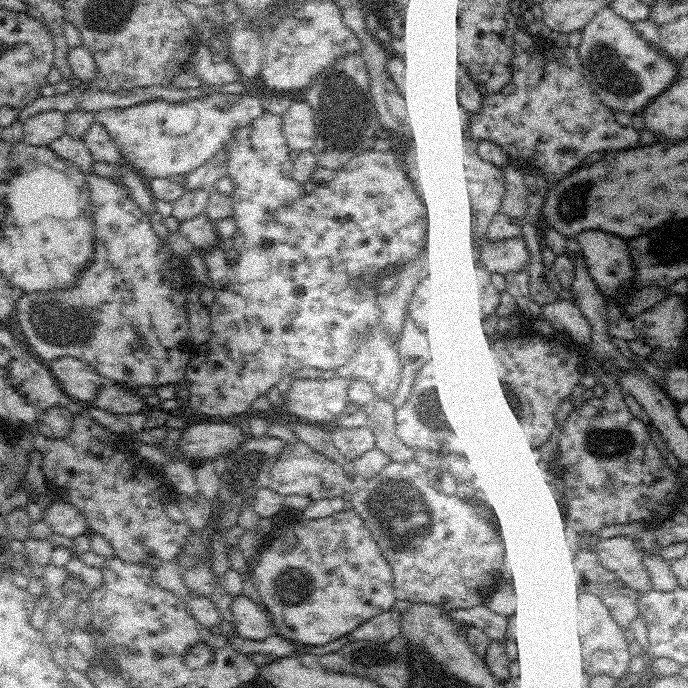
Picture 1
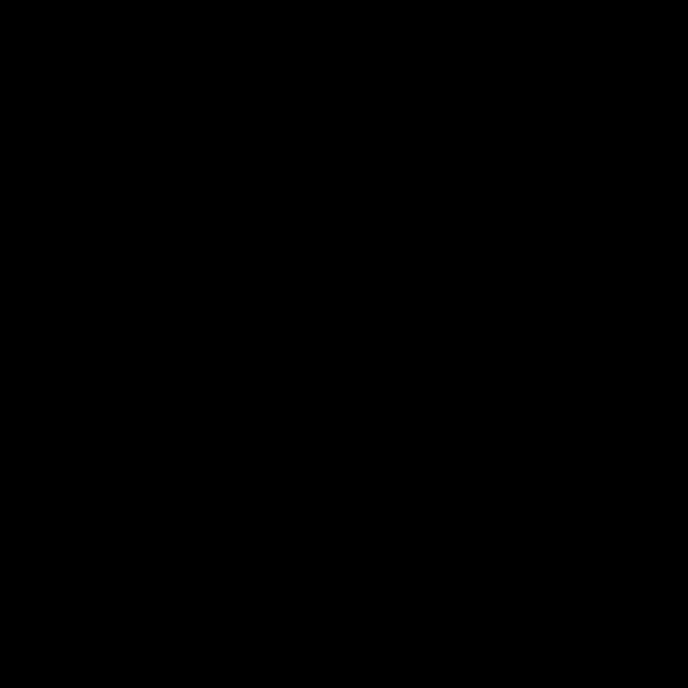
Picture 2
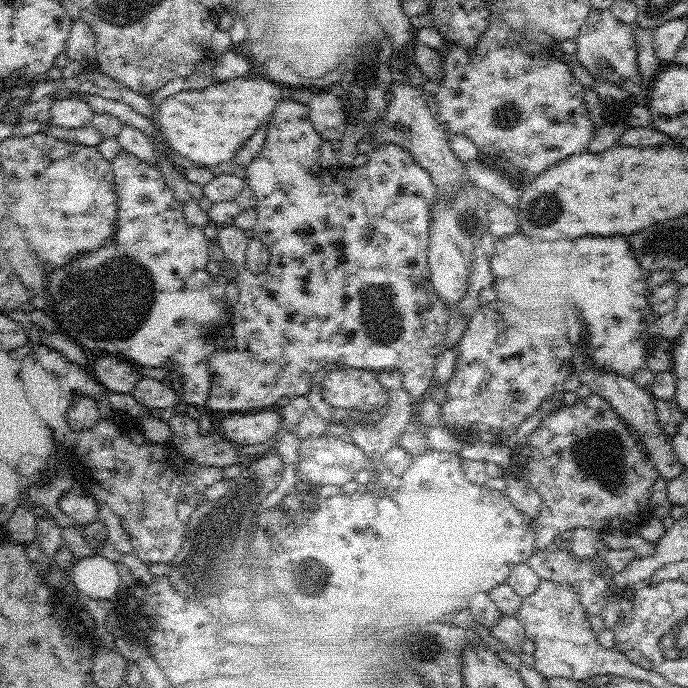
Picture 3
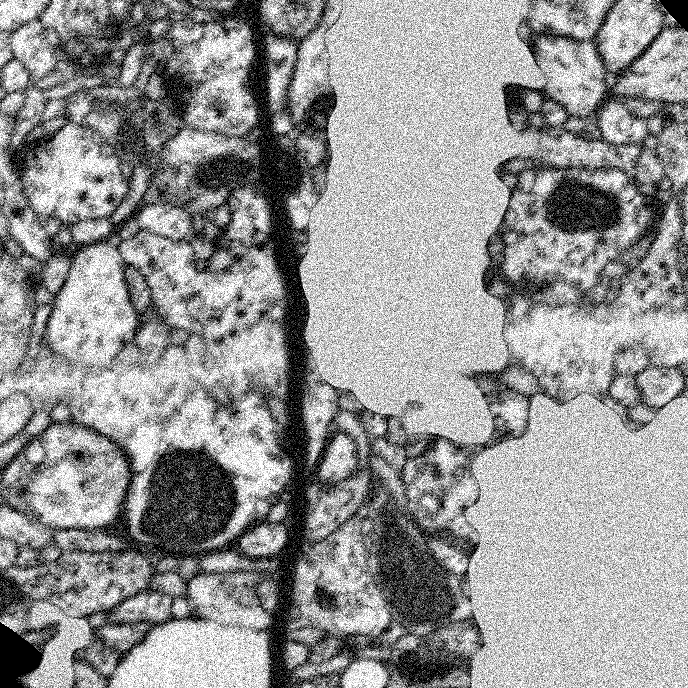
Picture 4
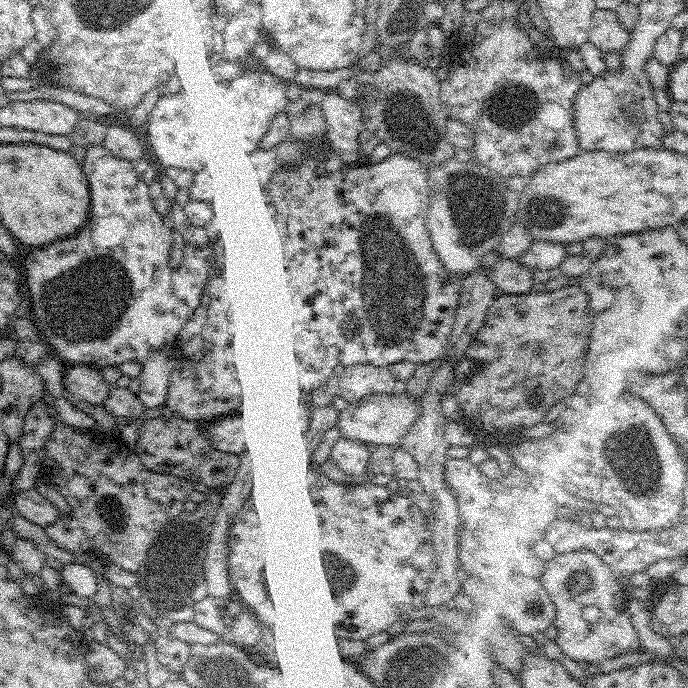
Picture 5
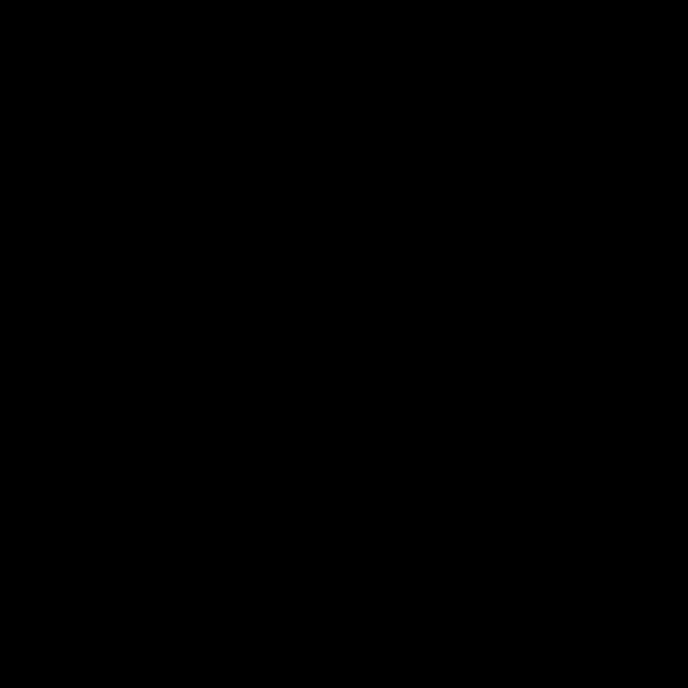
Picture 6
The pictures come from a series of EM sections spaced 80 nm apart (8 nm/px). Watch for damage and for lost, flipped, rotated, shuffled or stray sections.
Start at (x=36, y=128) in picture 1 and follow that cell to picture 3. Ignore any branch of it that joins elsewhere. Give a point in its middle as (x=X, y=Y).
(x=67, y=113)

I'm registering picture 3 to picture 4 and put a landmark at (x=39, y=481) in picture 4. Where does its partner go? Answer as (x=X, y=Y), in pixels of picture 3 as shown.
(x=38, y=168)

